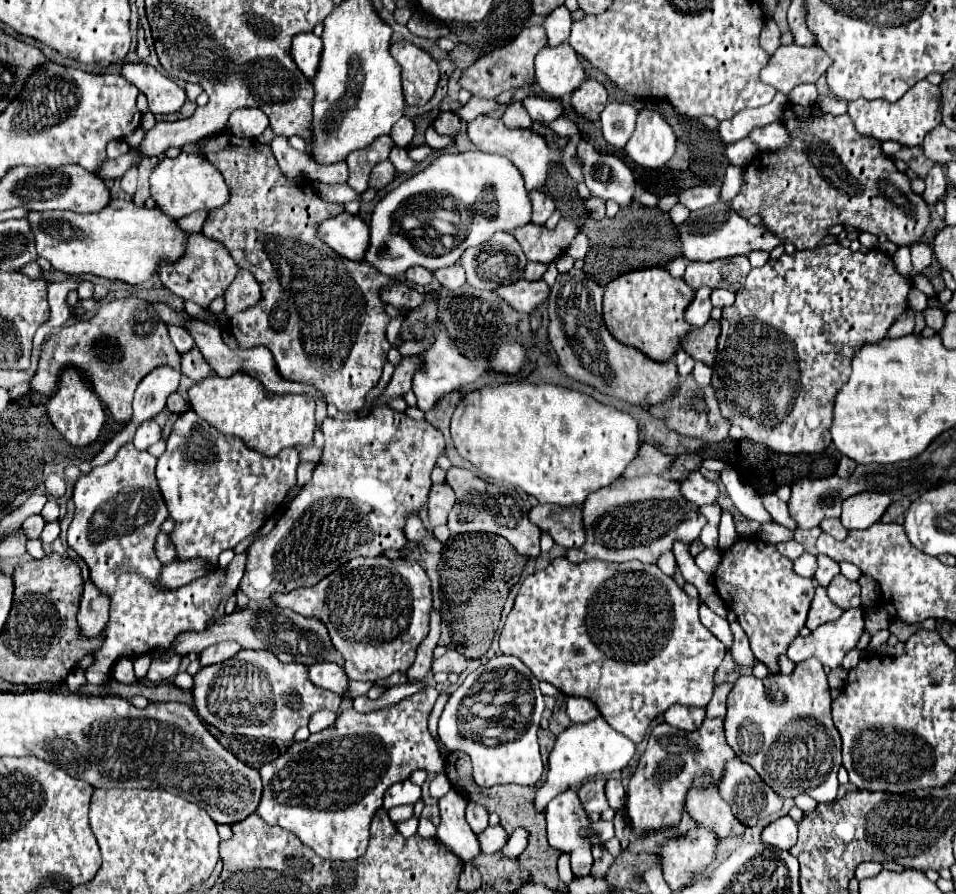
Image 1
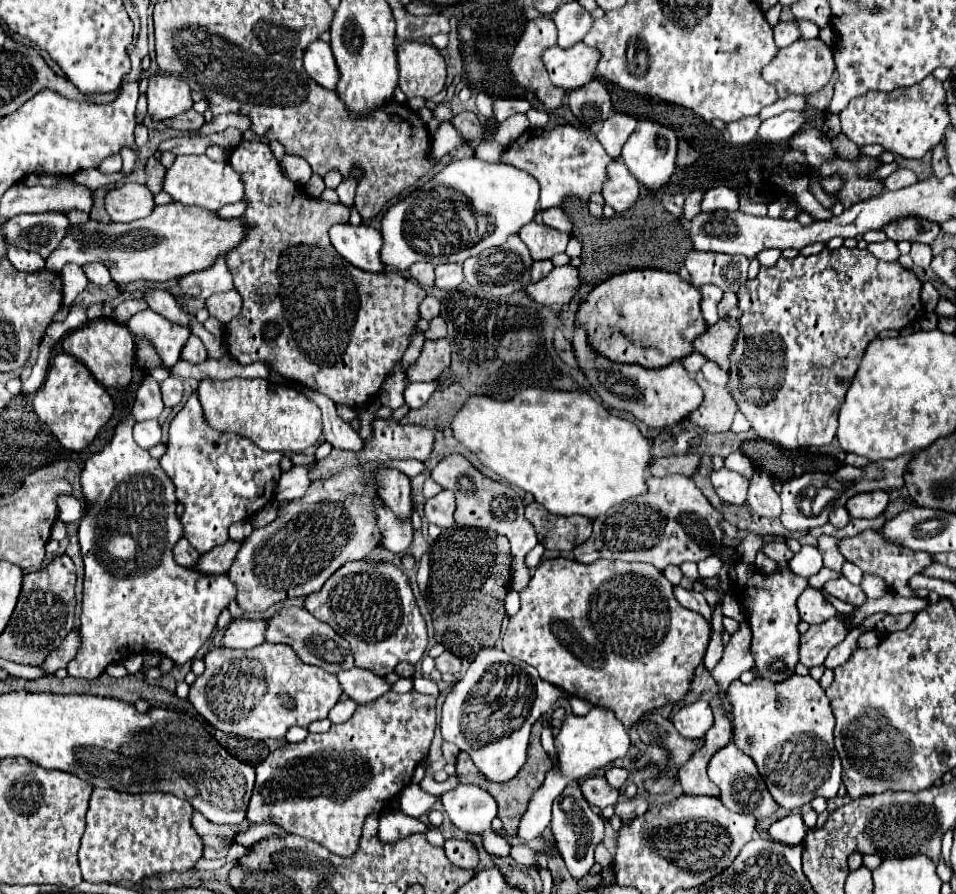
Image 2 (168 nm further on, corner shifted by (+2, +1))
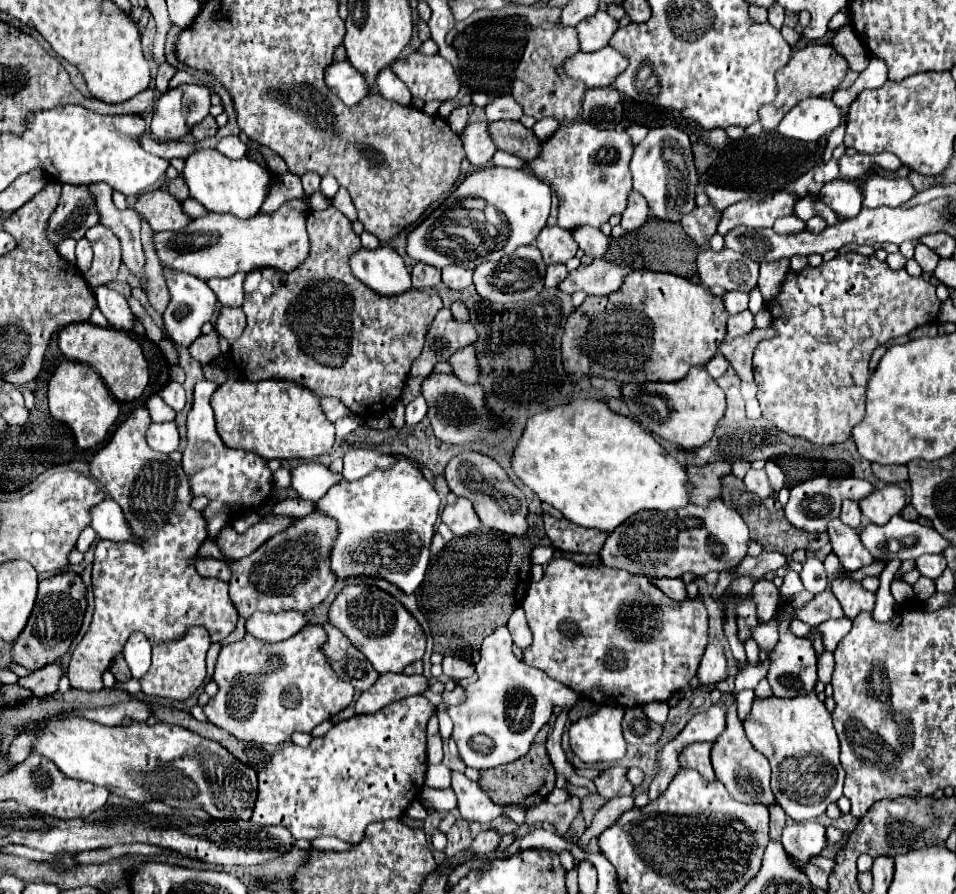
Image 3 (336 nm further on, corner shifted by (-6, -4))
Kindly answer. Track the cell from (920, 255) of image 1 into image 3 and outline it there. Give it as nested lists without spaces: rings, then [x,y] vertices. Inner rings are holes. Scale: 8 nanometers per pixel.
[[[915,244],[915,260],[923,268],[923,272],[933,274],[933,270],[939,262],[939,256],[933,250],[929,250],[925,244]]]

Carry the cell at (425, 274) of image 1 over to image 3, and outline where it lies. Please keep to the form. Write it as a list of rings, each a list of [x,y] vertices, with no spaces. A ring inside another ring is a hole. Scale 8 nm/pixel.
[[[417,262],[411,270],[411,278],[413,278],[413,288],[417,288],[417,290],[435,288],[441,282],[441,270],[437,270],[435,266]]]

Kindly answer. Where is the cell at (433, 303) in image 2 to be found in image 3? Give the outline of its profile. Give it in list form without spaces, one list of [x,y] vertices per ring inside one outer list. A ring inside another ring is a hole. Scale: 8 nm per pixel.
[[[441,308],[427,330],[427,340],[421,356],[411,364],[409,376],[429,376],[437,362],[449,360],[459,348],[475,344],[477,332],[471,322],[457,322],[449,308]]]

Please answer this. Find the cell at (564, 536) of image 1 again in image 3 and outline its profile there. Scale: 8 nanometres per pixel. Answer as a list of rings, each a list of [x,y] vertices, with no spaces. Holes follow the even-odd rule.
[[[543,514],[545,532],[551,538],[553,546],[563,552],[579,552],[579,554],[597,554],[601,552],[607,532],[593,530],[593,528],[579,528],[569,520],[557,520],[549,514]]]

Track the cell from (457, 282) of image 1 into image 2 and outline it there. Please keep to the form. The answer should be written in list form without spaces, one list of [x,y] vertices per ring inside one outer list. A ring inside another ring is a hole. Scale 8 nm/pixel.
[[[437,265],[435,267],[435,285],[439,289],[455,289],[463,283],[461,265]]]

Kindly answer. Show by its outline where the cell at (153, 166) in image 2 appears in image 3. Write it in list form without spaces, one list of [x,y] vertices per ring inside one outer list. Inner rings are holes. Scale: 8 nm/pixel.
[[[179,176],[179,178],[175,178],[175,180],[171,180],[169,182],[169,194],[173,194],[177,200],[187,200],[189,198],[189,192],[187,192],[187,184],[185,184],[185,180]]]

